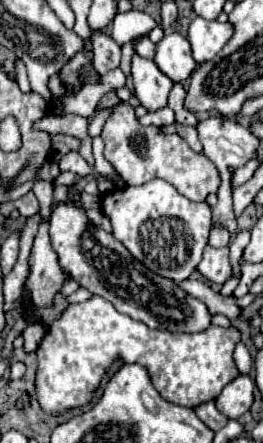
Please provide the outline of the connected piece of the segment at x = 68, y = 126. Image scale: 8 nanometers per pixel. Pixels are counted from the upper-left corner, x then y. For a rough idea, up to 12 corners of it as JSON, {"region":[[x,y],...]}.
{"region":[[48,111],[36,131],[82,141],[80,155],[94,164],[88,121],[80,115]]}

